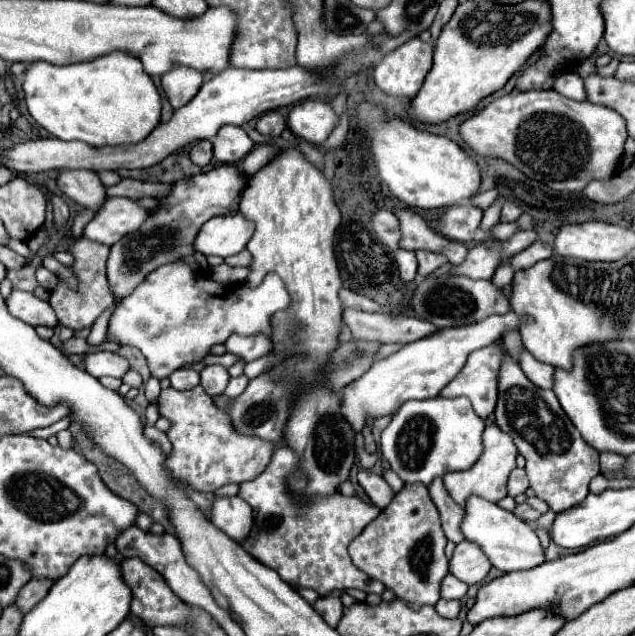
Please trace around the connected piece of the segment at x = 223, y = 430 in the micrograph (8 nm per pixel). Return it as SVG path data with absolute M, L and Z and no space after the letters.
M200 385L190 391L178 391L172 387L162 389L156 405L160 415L172 421L168 439L172 441L174 451L166 459L166 467L178 481L192 485L196 491L216 491L222 485L240 485L258 477L266 469L272 449L278 445L236 433L228 415L214 405L212 397L204 393Z

